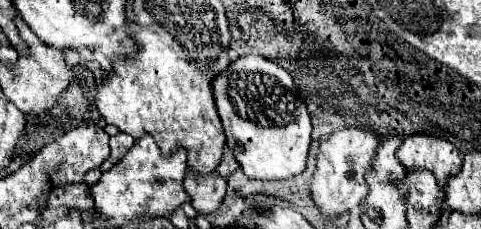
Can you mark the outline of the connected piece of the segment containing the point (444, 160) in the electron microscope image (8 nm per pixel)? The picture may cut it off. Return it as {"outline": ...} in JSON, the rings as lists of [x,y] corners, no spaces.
{"outline":[[[415,134],[403,138],[397,148],[397,158],[405,170],[429,170],[437,178],[439,188],[445,192],[449,176],[455,176],[461,170],[463,156],[457,148],[445,138]]]}

